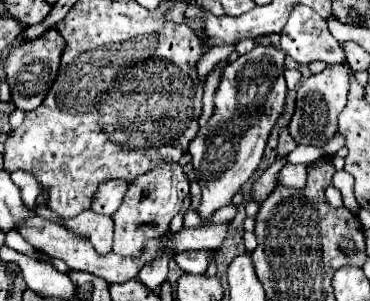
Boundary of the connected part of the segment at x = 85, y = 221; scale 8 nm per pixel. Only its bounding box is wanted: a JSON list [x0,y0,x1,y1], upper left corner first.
[34,205,114,254]

